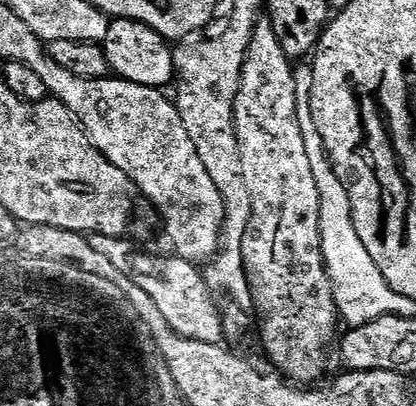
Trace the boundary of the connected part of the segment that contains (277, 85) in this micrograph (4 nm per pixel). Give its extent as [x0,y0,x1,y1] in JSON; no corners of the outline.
[234,18,340,385]

